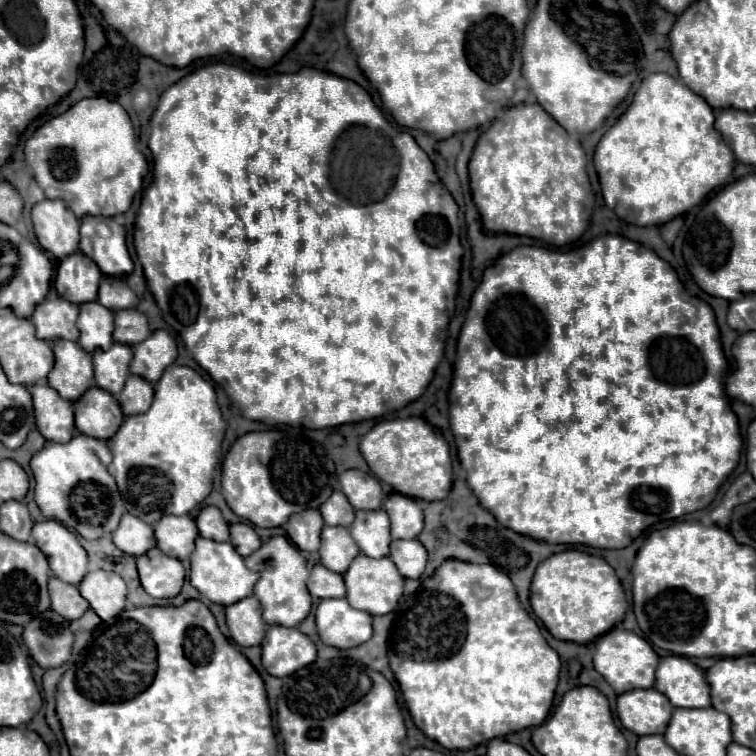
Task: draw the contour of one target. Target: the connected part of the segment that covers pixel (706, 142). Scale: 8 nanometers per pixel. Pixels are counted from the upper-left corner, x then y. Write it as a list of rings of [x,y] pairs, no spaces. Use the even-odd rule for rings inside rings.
[[[652,73],[640,83],[628,109],[600,139],[594,167],[604,201],[620,219],[634,225],[664,225],[698,205],[716,187],[726,185],[734,167],[734,153],[716,131],[714,111],[700,95],[666,73]]]

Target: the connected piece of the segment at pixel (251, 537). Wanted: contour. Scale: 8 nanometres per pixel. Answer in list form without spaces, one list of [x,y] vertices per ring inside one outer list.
[[[234,523],[234,525],[230,525],[230,543],[234,545],[234,549],[242,557],[248,557],[250,553],[254,553],[262,545],[260,537],[246,523]]]

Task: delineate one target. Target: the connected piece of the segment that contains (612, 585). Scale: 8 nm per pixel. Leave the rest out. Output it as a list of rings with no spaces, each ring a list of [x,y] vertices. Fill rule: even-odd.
[[[576,549],[556,553],[538,565],[530,587],[530,605],[552,637],[574,643],[590,643],[610,631],[624,619],[628,609],[614,569],[602,557]]]

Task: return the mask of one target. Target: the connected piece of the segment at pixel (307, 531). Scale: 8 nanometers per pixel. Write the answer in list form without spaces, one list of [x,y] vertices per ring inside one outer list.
[[[304,509],[300,513],[294,513],[282,529],[286,535],[296,543],[298,549],[302,551],[318,551],[320,547],[320,529],[324,521],[320,511],[316,509]]]

